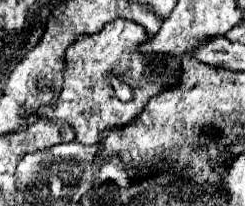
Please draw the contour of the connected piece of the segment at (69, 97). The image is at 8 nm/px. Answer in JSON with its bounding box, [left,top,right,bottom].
[37,19,181,145]

